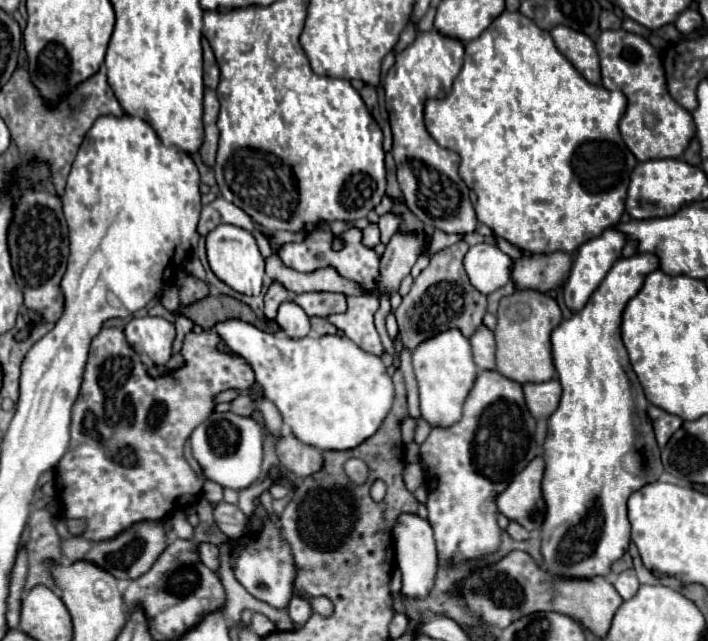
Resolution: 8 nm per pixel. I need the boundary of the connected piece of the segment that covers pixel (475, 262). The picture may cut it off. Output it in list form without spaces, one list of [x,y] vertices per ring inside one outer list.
[[[476,244],[468,250],[464,266],[470,284],[482,294],[490,294],[510,280],[514,260],[494,244]]]

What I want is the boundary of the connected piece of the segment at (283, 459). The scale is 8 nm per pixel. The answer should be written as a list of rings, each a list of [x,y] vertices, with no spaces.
[[[292,434],[282,436],[276,444],[276,452],[280,458],[280,464],[288,468],[294,476],[306,478],[310,474],[316,474],[324,466],[324,456],[318,448],[306,446],[298,442]]]

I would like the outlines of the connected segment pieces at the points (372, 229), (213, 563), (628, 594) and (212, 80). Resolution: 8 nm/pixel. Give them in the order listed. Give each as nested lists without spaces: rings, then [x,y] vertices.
[[[368,224],[364,230],[362,230],[362,234],[364,234],[364,242],[366,242],[366,246],[376,246],[378,242],[380,242],[380,230],[378,230],[378,224]]]
[[[198,544],[198,552],[202,554],[202,562],[206,562],[206,566],[214,572],[218,572],[220,568],[220,550],[214,544]]]
[[[624,570],[624,572],[620,572],[618,576],[612,578],[612,586],[616,588],[616,592],[618,592],[624,600],[630,600],[630,598],[638,592],[640,582],[638,582],[634,570]]]
[[[202,40],[202,48],[204,48],[204,86],[216,90],[218,88],[218,78],[220,78],[220,70],[214,58],[214,52],[208,44],[208,40]]]

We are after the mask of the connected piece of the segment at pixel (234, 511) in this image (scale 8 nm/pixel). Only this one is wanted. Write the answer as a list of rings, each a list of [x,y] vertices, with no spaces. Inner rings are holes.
[[[228,502],[216,504],[216,508],[214,508],[214,520],[216,520],[218,528],[220,528],[230,540],[240,538],[244,526],[248,524],[246,514],[244,514],[238,506],[228,504]]]

